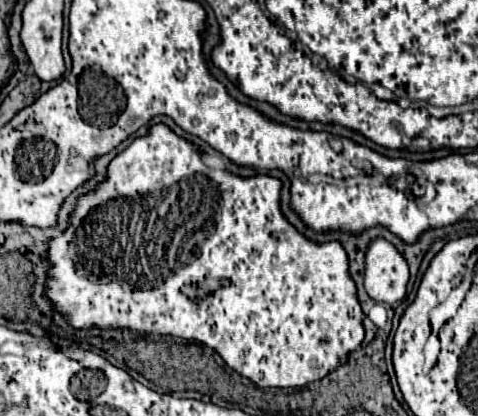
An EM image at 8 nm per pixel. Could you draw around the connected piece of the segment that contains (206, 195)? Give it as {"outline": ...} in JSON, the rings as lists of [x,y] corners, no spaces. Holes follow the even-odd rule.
{"outline":[[[156,124],[144,138],[136,138],[132,146],[128,146],[124,152],[120,152],[108,166],[108,180],[98,186],[94,194],[88,194],[92,198],[80,198],[78,206],[72,214],[70,228],[49,242],[49,248],[45,252],[46,262],[50,264],[48,272],[48,290],[46,296],[54,304],[54,308],[64,314],[74,328],[130,328],[136,332],[156,332],[156,334],[172,334],[186,340],[198,340],[210,348],[214,348],[230,368],[240,372],[242,376],[250,378],[260,388],[296,388],[306,386],[308,382],[320,380],[326,374],[330,374],[340,362],[348,358],[352,350],[360,346],[364,340],[364,326],[362,326],[362,310],[356,298],[356,286],[348,274],[348,256],[340,242],[328,242],[328,244],[314,244],[306,240],[302,234],[296,232],[292,224],[282,216],[280,212],[280,180],[270,176],[254,176],[254,178],[238,178],[232,176],[226,170],[212,170],[204,166],[202,154],[194,148],[192,142],[186,142],[184,138],[176,136],[168,126]],[[90,246],[100,246],[106,252],[102,260],[102,250],[94,254],[94,262],[90,256]],[[212,280],[222,280],[222,286],[216,290],[210,290],[208,296],[204,296],[204,284],[210,284]]]}

